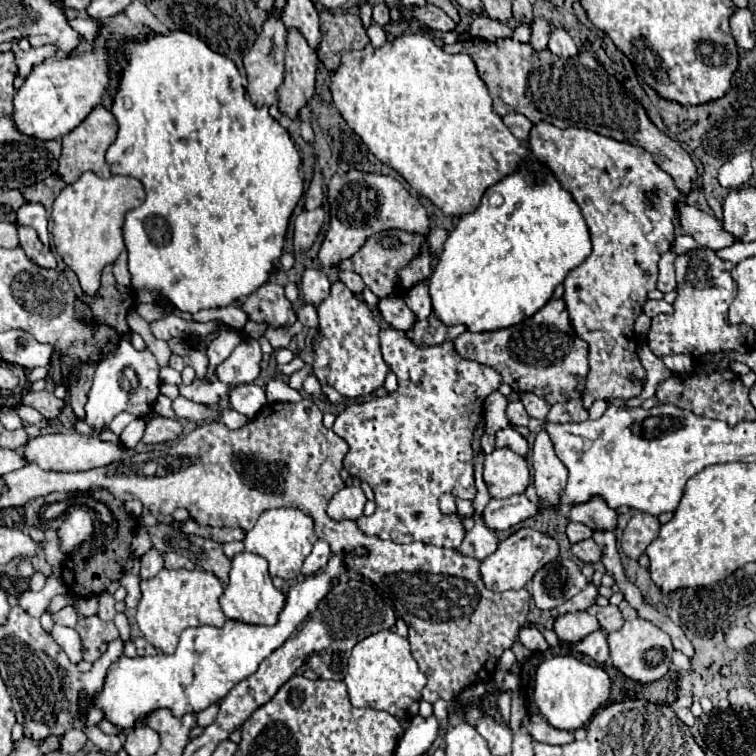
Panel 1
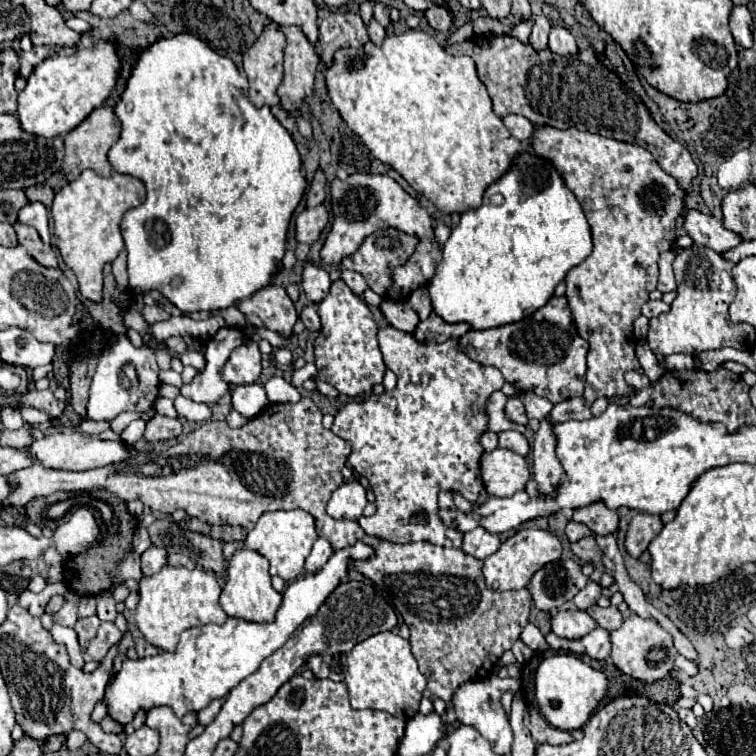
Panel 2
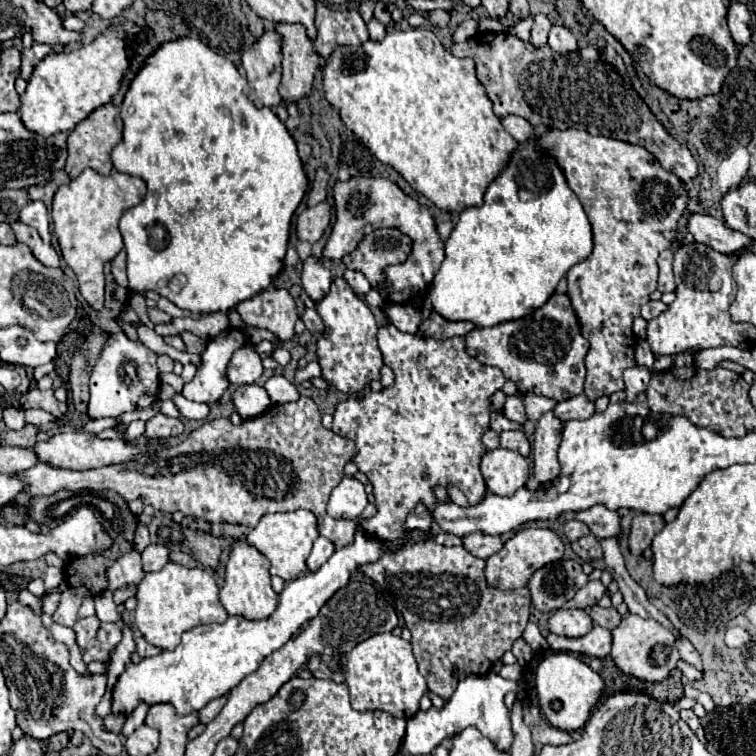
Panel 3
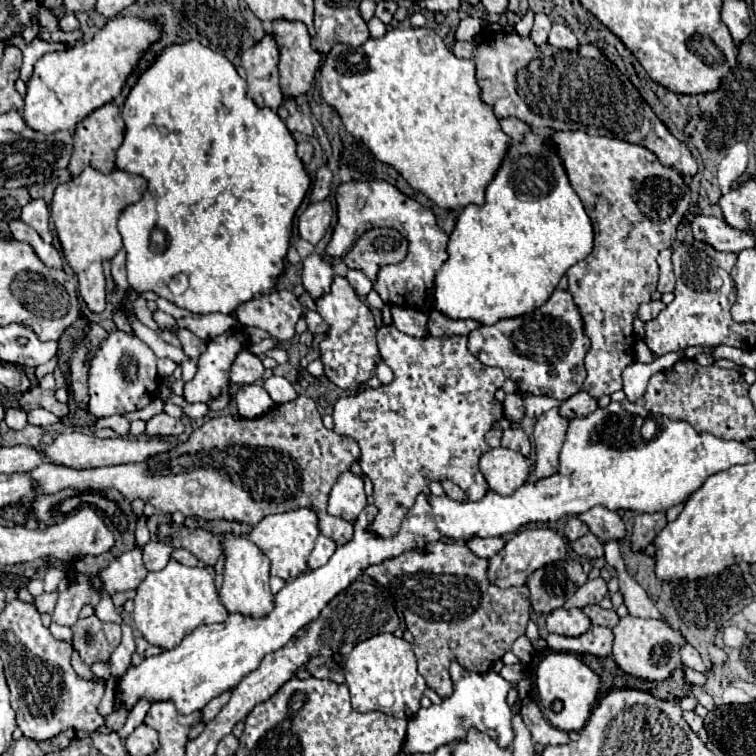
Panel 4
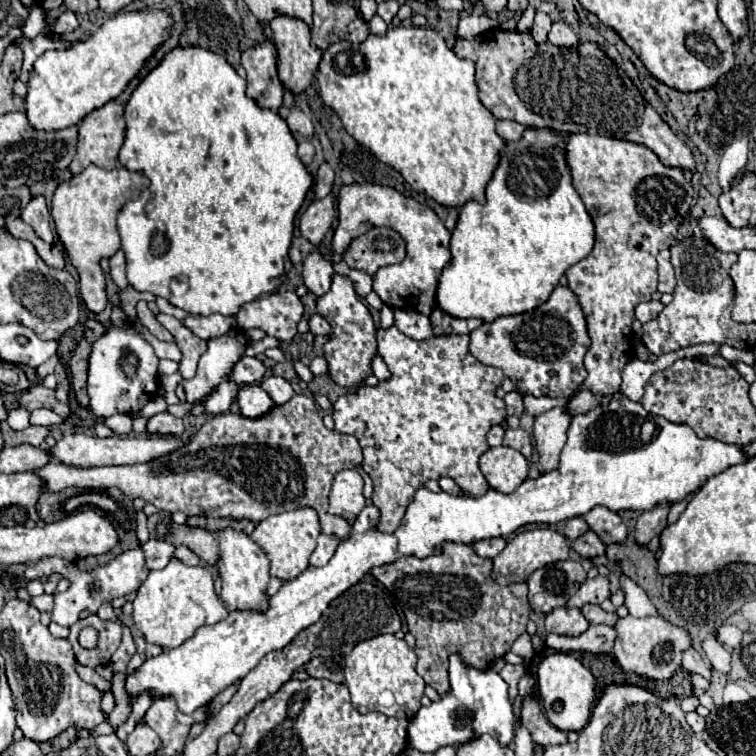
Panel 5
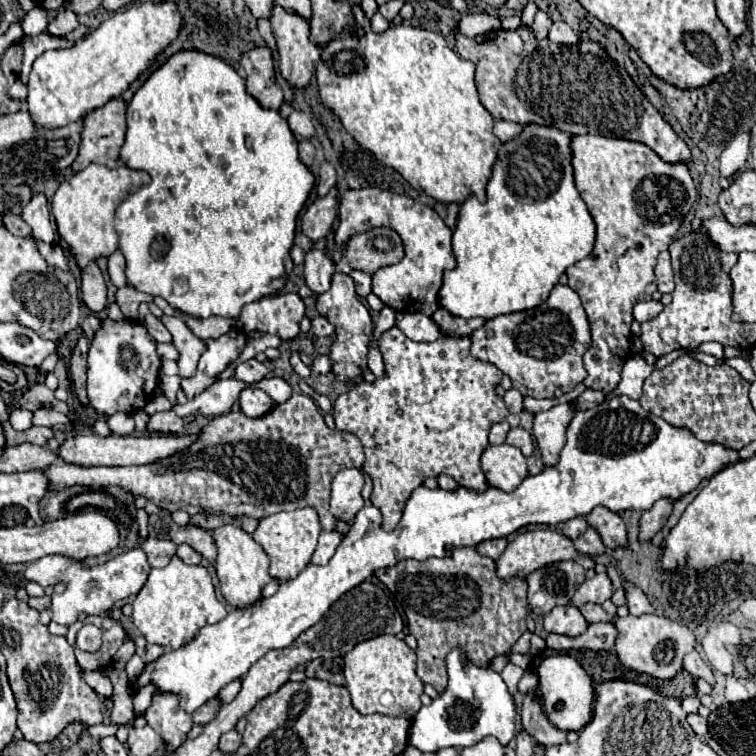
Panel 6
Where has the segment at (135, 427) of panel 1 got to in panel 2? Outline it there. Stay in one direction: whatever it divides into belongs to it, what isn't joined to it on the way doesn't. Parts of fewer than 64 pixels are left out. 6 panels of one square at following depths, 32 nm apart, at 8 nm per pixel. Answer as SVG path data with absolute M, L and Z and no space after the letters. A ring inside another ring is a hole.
M134 420L120 436L122 436L122 440L124 440L126 444L132 446L136 440L142 438L142 434L144 434L144 422L142 422L142 420Z

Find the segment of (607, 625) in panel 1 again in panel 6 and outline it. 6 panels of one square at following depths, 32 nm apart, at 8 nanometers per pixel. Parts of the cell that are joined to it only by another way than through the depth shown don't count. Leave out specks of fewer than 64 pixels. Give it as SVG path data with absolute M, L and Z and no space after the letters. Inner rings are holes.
M592 602L582 604L580 612L586 618L586 622L614 622L614 616L606 614L600 604L592 604Z

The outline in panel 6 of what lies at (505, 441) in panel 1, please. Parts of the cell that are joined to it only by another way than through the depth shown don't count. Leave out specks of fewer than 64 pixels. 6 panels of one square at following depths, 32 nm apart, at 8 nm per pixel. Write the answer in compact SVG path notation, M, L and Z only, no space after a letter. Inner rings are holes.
M514 428L514 430L510 430L510 432L508 432L508 438L506 438L506 444L520 448L526 458L532 456L532 452L534 452L532 436L530 436L530 432L526 432L524 428Z

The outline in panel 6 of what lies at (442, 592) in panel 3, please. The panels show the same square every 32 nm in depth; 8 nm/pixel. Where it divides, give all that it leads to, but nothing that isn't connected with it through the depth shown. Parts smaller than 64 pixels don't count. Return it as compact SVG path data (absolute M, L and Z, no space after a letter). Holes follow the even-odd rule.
M456 548L448 560L444 558L428 558L424 562L418 560L402 560L394 568L376 570L376 576L386 588L398 598L408 618L408 630L416 636L418 648L418 668L416 674L422 682L432 684L436 692L442 692L446 686L446 668L444 658L452 648L464 648L468 652L468 660L488 666L490 660L498 654L508 652L514 642L526 632L526 614L528 614L528 600L526 600L526 580L524 578L510 578L508 582L498 578L496 574L496 560L482 556L476 548Z

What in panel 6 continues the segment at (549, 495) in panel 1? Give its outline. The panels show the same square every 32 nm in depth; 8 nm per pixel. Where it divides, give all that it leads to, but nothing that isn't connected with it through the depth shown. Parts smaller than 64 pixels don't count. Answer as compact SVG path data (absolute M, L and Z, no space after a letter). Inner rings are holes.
M576 400L566 404L556 404L550 410L538 412L534 416L534 436L538 442L538 448L542 452L544 466L556 464L556 456L564 448L564 432L576 414Z

